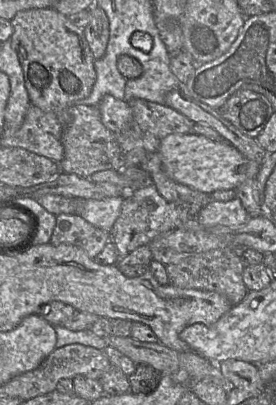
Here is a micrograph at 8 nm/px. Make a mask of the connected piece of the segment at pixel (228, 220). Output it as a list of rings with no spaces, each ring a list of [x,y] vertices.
[[[238,197],[222,202],[209,200],[197,215],[198,222],[204,227],[238,226],[244,224],[249,215]]]

